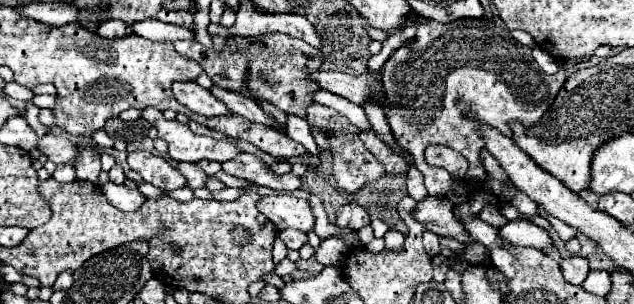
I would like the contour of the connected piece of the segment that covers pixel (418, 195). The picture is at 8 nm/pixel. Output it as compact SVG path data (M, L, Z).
M415 165L409 167L409 175L407 175L407 191L409 197L413 197L417 203L423 201L427 197L427 189L423 187L423 175L415 169Z

